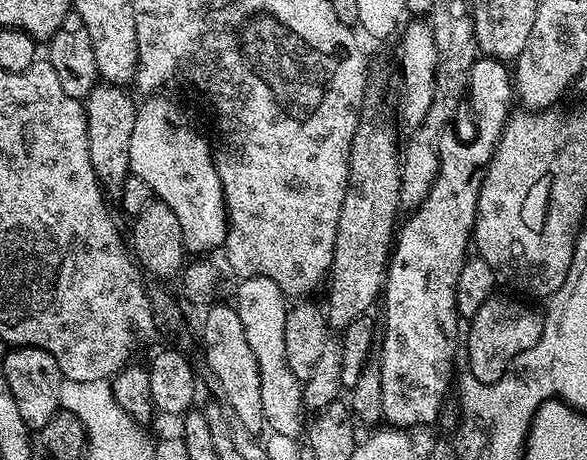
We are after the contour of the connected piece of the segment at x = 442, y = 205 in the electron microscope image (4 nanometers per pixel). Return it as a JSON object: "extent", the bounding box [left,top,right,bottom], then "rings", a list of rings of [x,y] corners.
{"extent":[380,58,512,428],"rings":[[[479,58],[475,60],[472,70],[470,71],[470,83],[468,85],[468,104],[470,100],[470,112],[474,115],[474,137],[471,140],[461,140],[456,133],[446,130],[439,135],[438,146],[438,173],[432,182],[432,186],[428,190],[428,194],[417,208],[409,213],[410,216],[406,221],[401,221],[400,227],[397,229],[396,235],[393,237],[393,248],[389,261],[386,265],[386,279],[384,281],[384,304],[386,300],[386,333],[381,333],[380,348],[382,344],[382,360],[380,359],[380,367],[382,369],[382,390],[383,390],[383,408],[381,419],[385,421],[391,428],[420,428],[430,426],[439,419],[442,413],[442,407],[447,403],[446,391],[451,391],[452,381],[455,379],[454,372],[454,355],[460,352],[460,332],[458,336],[458,323],[460,317],[458,307],[456,306],[456,282],[460,276],[462,265],[468,259],[466,247],[469,249],[472,244],[472,233],[474,231],[474,219],[478,213],[478,195],[480,194],[480,186],[482,185],[482,173],[490,164],[490,159],[494,153],[494,147],[498,144],[500,134],[506,125],[506,119],[510,116],[512,105],[510,105],[510,96],[512,100],[512,72],[503,61],[491,60],[489,58]]]}

